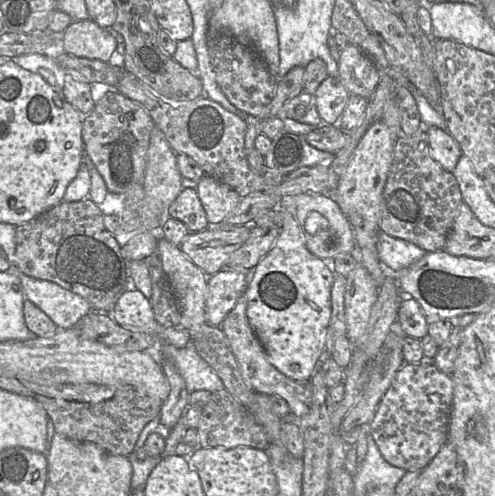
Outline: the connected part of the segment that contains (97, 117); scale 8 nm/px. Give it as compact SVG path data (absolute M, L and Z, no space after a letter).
M115 89L107 91L95 103L93 110L83 117L82 139L84 153L92 160L103 177L109 193L125 195L134 186L142 183L147 164L150 135L154 126L150 115L140 103L129 99Z

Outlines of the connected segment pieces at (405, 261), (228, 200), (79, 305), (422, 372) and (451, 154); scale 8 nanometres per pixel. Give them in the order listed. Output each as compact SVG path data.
M384 232L378 234L378 255L386 277L398 279L400 273L427 254L415 244L392 237Z
M207 174L198 180L196 191L210 224L223 223L242 199L233 188Z
M16 271L26 300L45 313L59 330L75 327L91 308L81 296L57 284Z
M423 357L419 364L404 364L397 372L392 384L382 397L376 414L372 422L367 426L368 434L374 440L383 458L392 466L404 469L406 471L422 471L430 463L430 461L437 455L442 446L448 439L448 427L450 415L452 411L454 386L450 375L442 373L433 363L433 360Z
M437 127L426 129L432 158L446 171L452 172L463 155L458 142L450 135Z

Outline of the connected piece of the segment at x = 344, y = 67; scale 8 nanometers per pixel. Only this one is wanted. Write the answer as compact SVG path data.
M349 44L338 62L338 78L351 95L369 99L375 91L382 72L357 46Z

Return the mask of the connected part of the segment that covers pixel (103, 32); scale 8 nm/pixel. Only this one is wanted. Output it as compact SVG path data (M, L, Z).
M91 19L73 21L62 33L66 53L77 57L109 62L117 41L108 28L101 28Z

